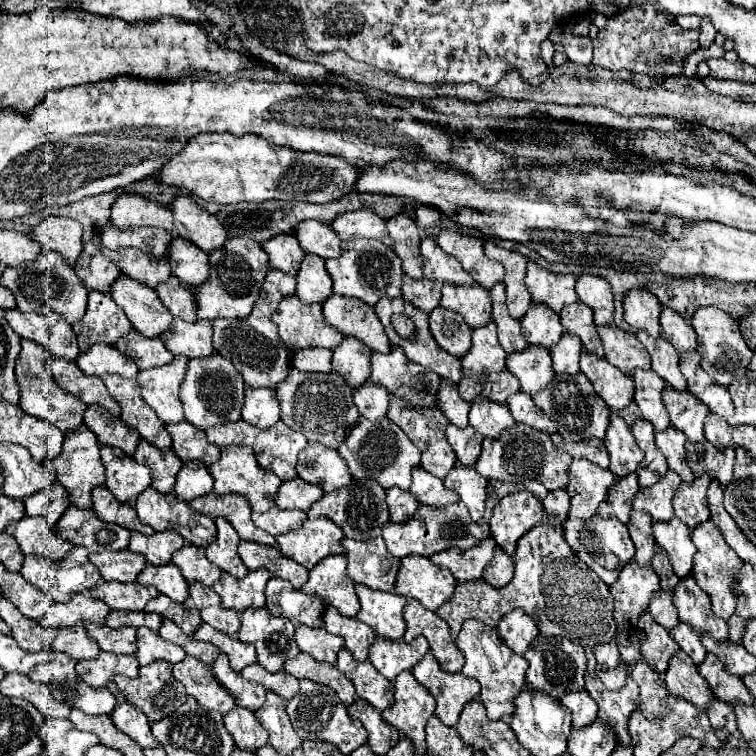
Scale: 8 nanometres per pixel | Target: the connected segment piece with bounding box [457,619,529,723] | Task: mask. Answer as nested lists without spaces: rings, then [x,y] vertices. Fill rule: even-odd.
[[[467,619],[463,623],[463,629],[457,635],[457,647],[463,651],[463,657],[465,657],[463,673],[481,683],[479,697],[487,709],[489,719],[493,721],[503,719],[509,723],[513,713],[513,697],[519,695],[521,689],[525,687],[525,671],[529,663],[523,659],[523,655],[515,653],[509,645],[505,645],[499,639],[495,627],[479,623],[477,619]]]

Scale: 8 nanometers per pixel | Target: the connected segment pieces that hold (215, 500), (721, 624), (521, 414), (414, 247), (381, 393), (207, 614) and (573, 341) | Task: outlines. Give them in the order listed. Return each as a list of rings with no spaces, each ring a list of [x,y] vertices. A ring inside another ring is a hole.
[[[209,493],[209,495],[201,495],[201,497],[193,499],[189,505],[195,511],[207,513],[213,519],[223,515],[235,527],[239,537],[245,539],[245,541],[255,541],[255,543],[263,543],[263,545],[269,545],[269,547],[277,545],[273,535],[269,535],[267,531],[255,527],[253,519],[251,519],[251,505],[243,495]]]
[[[693,573],[679,579],[673,589],[673,603],[679,611],[679,619],[691,625],[697,633],[709,633],[715,639],[727,639],[727,623],[711,611],[709,595],[695,583]]]
[[[517,391],[515,395],[511,395],[511,397],[507,399],[507,405],[509,405],[509,409],[511,409],[515,421],[533,419],[533,417],[537,417],[537,413],[541,413],[541,411],[535,407],[533,397],[527,395],[525,391]],[[531,413],[535,413],[535,415],[531,417]]]
[[[403,213],[387,219],[387,231],[393,239],[393,251],[403,261],[403,273],[407,273],[413,279],[423,277],[423,259],[419,255],[419,227],[415,221]]]
[[[367,381],[353,391],[353,403],[357,405],[359,413],[367,419],[383,419],[389,407],[389,391],[385,387]]]
[[[199,581],[189,583],[189,597],[183,603],[183,607],[185,609],[199,609],[201,619],[205,623],[209,623],[211,627],[215,627],[227,635],[235,635],[239,631],[241,623],[239,623],[237,611],[223,607],[219,595],[211,587],[203,587]]]
[[[563,333],[561,339],[549,349],[553,359],[555,373],[579,373],[579,355],[581,355],[581,339],[571,333]]]

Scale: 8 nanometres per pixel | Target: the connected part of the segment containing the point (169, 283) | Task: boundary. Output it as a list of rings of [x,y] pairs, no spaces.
[[[169,275],[169,279],[159,283],[155,291],[157,291],[161,303],[171,311],[173,317],[181,317],[187,323],[195,323],[197,321],[195,295],[175,275]]]

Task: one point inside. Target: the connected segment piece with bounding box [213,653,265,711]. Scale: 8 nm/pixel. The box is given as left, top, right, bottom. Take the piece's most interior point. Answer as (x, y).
(246, 693)

